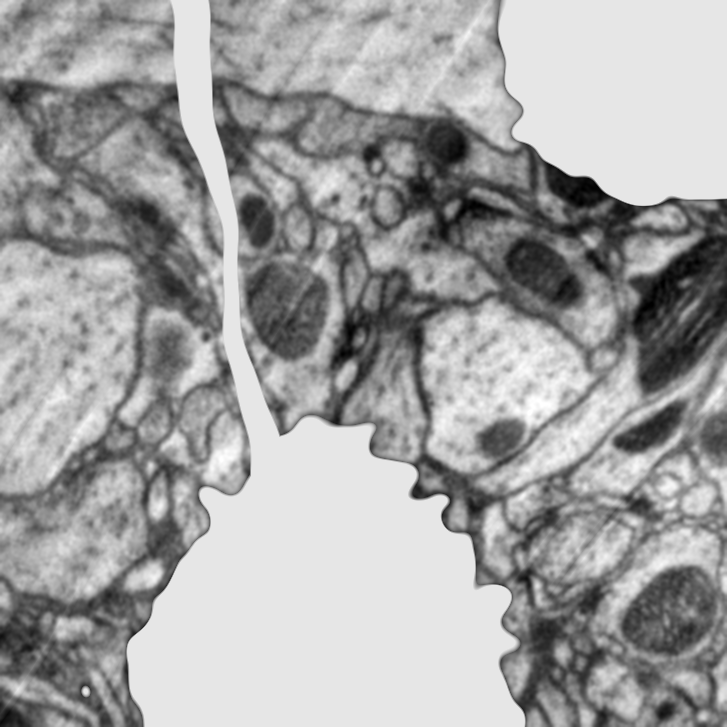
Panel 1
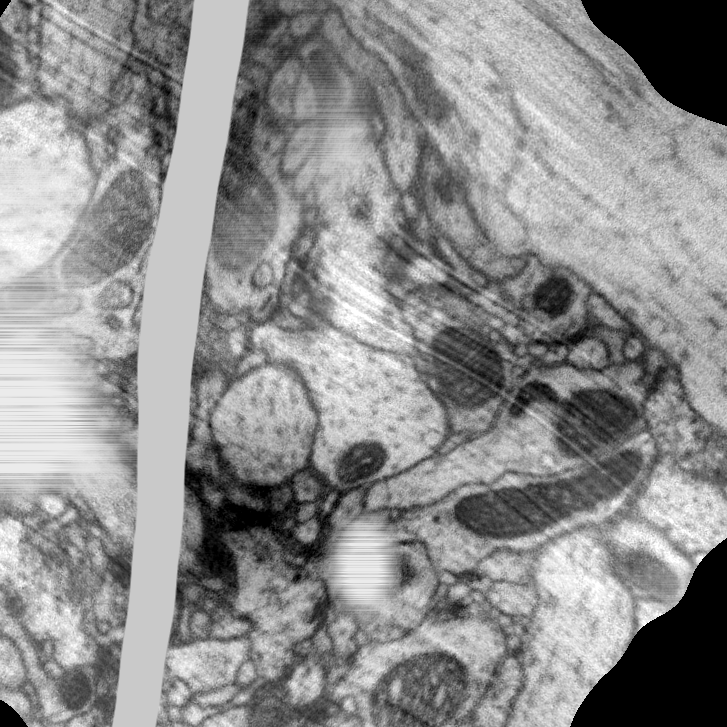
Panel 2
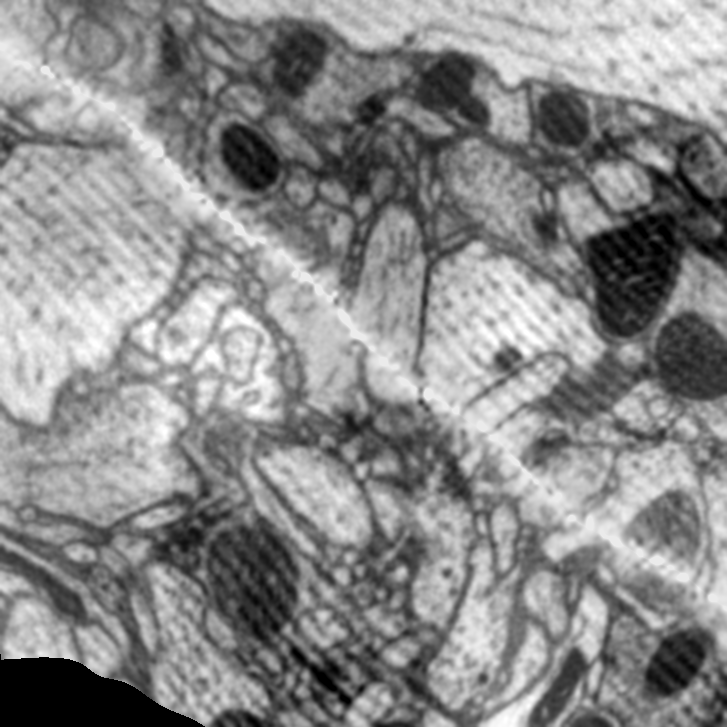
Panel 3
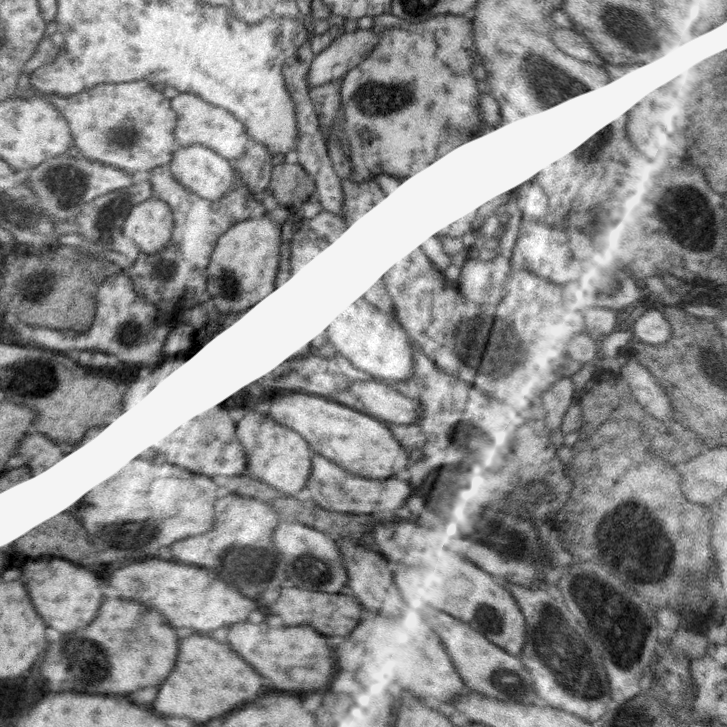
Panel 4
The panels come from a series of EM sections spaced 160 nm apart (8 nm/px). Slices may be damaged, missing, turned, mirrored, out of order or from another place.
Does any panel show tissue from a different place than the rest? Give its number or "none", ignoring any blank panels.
4

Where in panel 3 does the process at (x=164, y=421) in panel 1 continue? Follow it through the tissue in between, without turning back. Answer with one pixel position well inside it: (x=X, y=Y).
(x=190, y=328)

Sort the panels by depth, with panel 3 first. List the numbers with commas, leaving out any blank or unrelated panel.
3, 1, 2

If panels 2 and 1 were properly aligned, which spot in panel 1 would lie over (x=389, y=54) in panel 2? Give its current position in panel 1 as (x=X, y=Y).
(x=329, y=96)

